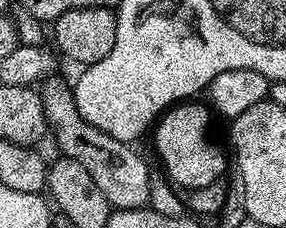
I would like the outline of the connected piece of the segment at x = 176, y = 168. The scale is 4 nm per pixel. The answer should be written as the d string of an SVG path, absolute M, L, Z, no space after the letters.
M184 101L167 108L154 127L156 151L164 162L163 170L167 178L180 189L210 185L210 181L225 174L224 155L212 144L212 139L208 136L209 108L203 102L196 102L200 101Z

